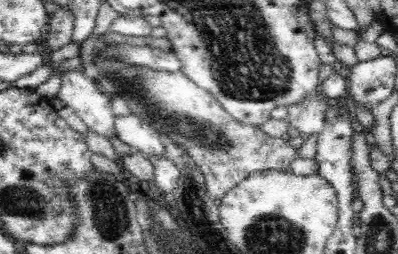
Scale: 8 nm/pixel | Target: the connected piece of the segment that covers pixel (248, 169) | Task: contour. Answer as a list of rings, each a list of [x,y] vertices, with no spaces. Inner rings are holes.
[[[99,53],[93,59],[95,79],[143,79],[143,97],[151,107],[161,107],[159,119],[165,125],[165,135],[193,159],[194,167],[201,170],[202,183],[211,198],[223,199],[225,194],[247,179],[252,173],[267,170],[289,171],[290,163],[299,158],[297,150],[287,143],[286,138],[271,138],[265,134],[262,125],[243,125],[231,117],[216,97],[198,87],[186,76],[177,73],[150,69],[131,69],[121,59],[106,59]],[[115,61],[115,63],[113,63]],[[159,71],[159,73],[157,73]]]

